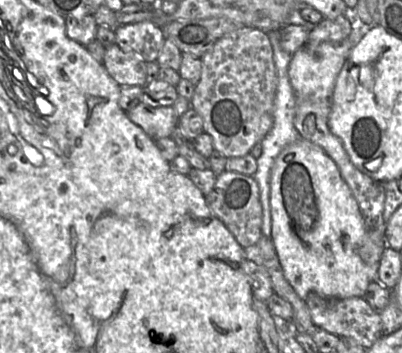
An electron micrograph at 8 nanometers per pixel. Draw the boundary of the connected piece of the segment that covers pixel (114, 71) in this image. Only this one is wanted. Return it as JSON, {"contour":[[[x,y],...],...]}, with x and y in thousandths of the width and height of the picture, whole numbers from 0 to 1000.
{"contour":[[[291,125],[264,130],[254,184],[303,244],[363,244],[363,176],[333,147],[313,147]]]}

